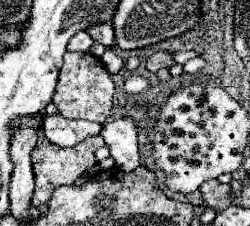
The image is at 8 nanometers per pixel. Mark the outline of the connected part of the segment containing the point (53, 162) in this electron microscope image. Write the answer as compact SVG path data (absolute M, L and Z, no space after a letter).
M40 130L40 140L34 148L34 154L32 154L32 164L34 164L34 176L36 176L36 190L34 190L34 196L32 196L32 206L38 208L42 204L48 204L52 192L58 188L58 186L64 186L64 184L74 184L86 170L90 170L94 164L96 164L96 158L94 158L94 152L104 146L104 140L102 136L92 136L72 148L60 148L52 142L48 142Z

